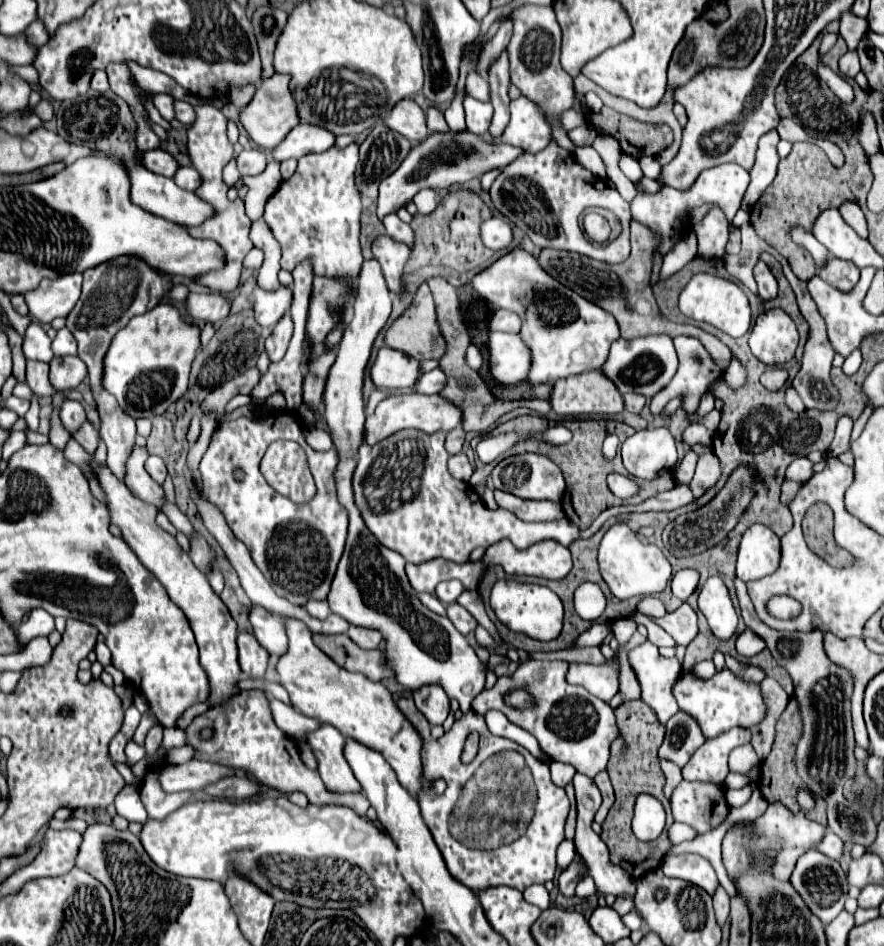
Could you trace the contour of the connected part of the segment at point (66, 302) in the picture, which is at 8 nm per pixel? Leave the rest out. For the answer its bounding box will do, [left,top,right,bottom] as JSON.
[25,273,81,323]

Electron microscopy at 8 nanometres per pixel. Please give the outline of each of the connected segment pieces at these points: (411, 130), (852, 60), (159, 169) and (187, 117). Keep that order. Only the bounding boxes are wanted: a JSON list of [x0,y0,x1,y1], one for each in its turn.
[[385,99,429,143],[839,51,859,77],[141,149,179,177],[175,101,195,125]]

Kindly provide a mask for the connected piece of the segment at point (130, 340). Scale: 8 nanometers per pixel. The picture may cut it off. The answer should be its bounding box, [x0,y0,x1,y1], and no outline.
[103,303,199,419]

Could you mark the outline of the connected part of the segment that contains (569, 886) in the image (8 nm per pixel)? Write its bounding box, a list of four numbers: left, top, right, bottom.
[559,857,585,897]

